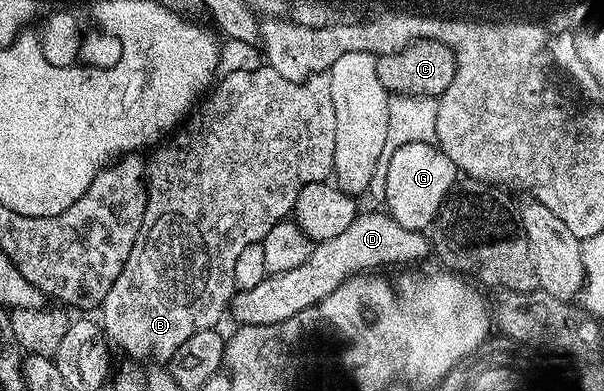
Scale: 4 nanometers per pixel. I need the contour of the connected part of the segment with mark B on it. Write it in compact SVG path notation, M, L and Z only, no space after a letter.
M260 65L252 71L231 71L223 80L221 79L210 88L206 98L192 110L186 122L166 142L154 148L155 156L152 157L151 163L149 159L146 164L147 204L141 229L137 233L137 241L133 241L133 249L129 249L129 257L121 273L117 273L117 281L113 281L105 301L101 304L101 326L104 336L127 354L124 356L135 361L144 361L143 359L149 358L150 355L155 361L169 361L173 353L181 345L185 345L189 337L193 337L193 333L218 328L219 318L228 314L231 299L237 290L233 281L233 265L237 265L239 254L249 245L262 243L265 233L269 233L273 225L284 222L294 212L297 193L301 193L305 185L330 180L333 175L333 141L337 137L337 116L333 114L330 74L310 75L298 83L281 77L281 73L277 73L269 66Z

